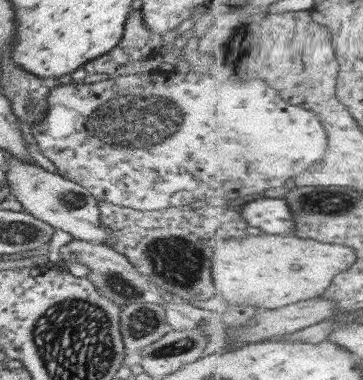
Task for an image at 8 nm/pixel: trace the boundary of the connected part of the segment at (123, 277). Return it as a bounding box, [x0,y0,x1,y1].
[59,239,163,309]

